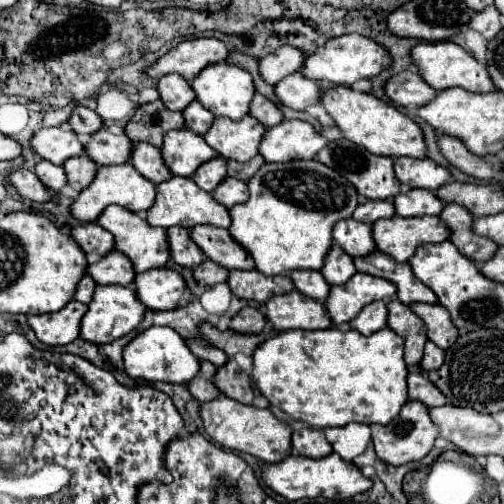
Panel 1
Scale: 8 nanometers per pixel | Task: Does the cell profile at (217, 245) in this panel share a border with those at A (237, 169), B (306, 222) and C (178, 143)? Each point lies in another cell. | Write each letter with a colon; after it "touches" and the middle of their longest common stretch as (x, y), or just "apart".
A: apart
B: touches (241, 248)
C: apart

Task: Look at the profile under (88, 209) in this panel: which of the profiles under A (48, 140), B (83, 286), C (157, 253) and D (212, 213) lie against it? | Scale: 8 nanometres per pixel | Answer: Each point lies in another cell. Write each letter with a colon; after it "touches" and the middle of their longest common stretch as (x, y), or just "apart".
A: apart
B: apart
C: touches (119, 206)
D: touches (154, 198)

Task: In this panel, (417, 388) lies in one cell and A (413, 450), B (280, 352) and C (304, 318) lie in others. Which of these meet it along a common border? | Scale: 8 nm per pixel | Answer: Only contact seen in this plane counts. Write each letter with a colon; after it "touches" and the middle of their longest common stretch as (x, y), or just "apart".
A: touches (419, 402)
B: touches (406, 385)
C: apart

